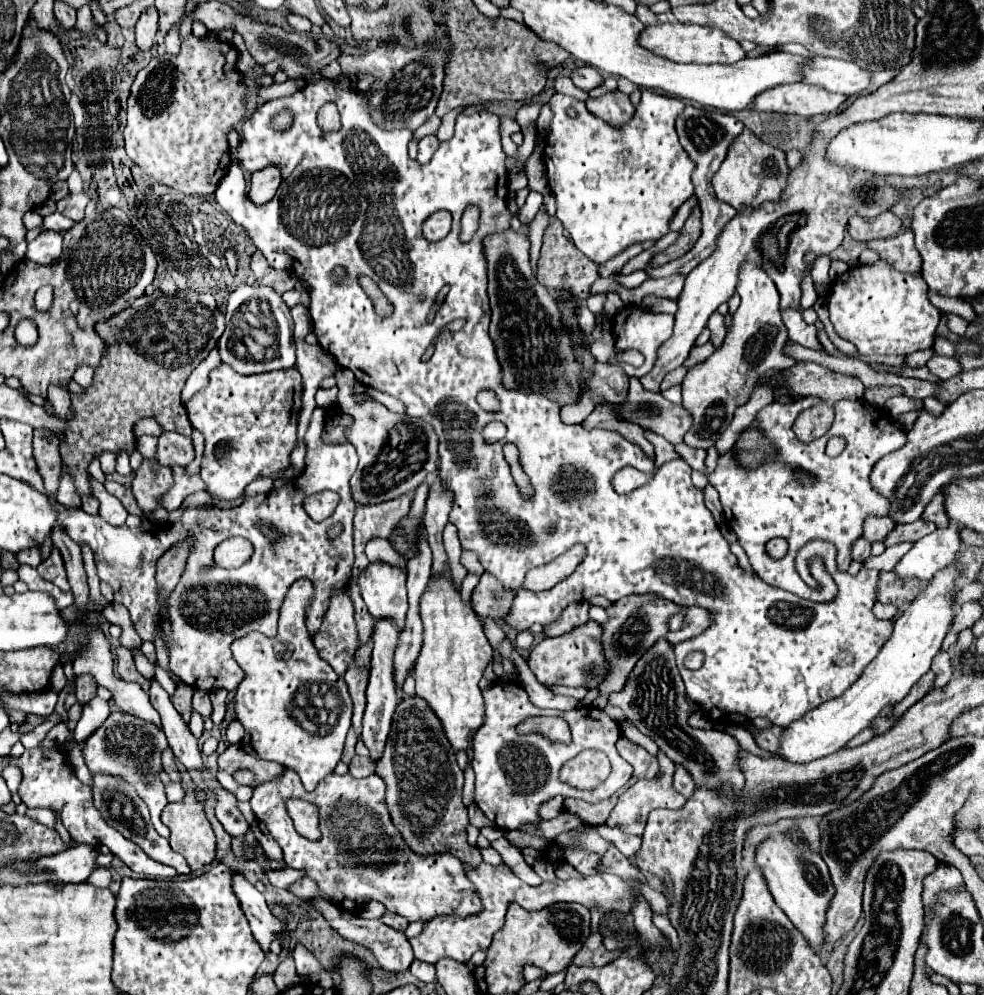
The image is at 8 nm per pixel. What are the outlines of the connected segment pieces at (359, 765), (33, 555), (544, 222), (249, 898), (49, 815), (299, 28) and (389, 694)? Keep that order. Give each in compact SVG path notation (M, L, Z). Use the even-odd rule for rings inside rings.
M354 756L352 762L350 762L350 766L348 766L348 772L350 772L350 776L354 776L354 778L366 778L366 776L374 774L374 766L370 764L368 758Z
M32 548L23 550L22 552L16 554L16 558L20 564L28 564L34 568L36 568L41 563L39 549L35 551L32 551Z
M542 206L534 218L534 222L530 222L530 228L528 228L528 238L532 242L532 248L530 248L530 264L532 268L536 270L536 262L538 262L538 256L540 256L540 246L542 246L542 236L544 236L544 230L550 222L550 216L546 214L546 206Z
M234 874L234 894L242 904L242 910L250 922L254 938L262 946L264 954L268 954L270 944L276 940L276 934L286 932L286 922L276 918L268 910L264 894L258 892L242 874Z
M28 808L26 816L32 818L32 820L38 820L38 822L50 826L50 828L54 828L54 822L56 822L54 812L50 808Z
M292 14L292 20L288 20L288 26L292 30L296 30L296 32L310 32L310 28L312 28L310 20L306 20L306 18L298 16L298 14Z
M376 620L376 630L374 630L374 650L372 650L372 670L370 670L370 682L366 690L366 712L364 712L364 722L362 722L362 742L370 750L370 760L378 762L384 752L384 744L390 732L392 724L392 714L398 706L398 696L396 696L396 684L394 684L394 650L398 646L398 628L390 620Z

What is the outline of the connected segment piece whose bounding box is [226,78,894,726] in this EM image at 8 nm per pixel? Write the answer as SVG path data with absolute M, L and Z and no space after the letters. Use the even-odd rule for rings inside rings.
M320 78L306 84L292 96L264 102L244 120L240 144L232 150L232 158L248 172L278 166L282 172L282 184L274 200L266 206L254 206L248 202L246 194L226 194L226 212L246 230L256 250L264 254L272 268L292 270L308 284L312 332L316 334L322 350L326 350L340 366L350 368L356 380L364 386L402 400L408 408L408 416L422 418L434 426L440 438L440 474L456 496L450 522L458 528L462 548L476 552L484 570L516 592L506 624L516 630L528 630L534 622L548 626L570 602L588 600L590 596L604 596L610 602L616 602L630 594L656 594L658 598L676 602L678 606L706 608L712 614L712 622L706 632L676 646L678 672L684 680L686 694L712 722L722 726L740 726L758 716L768 716L776 726L788 726L792 718L804 716L808 710L850 688L890 638L894 626L892 620L878 620L872 614L880 572L862 568L856 576L844 574L837 568L836 548L830 542L812 540L797 553L796 570L804 582L810 584L808 560L812 556L822 556L826 560L826 570L836 582L838 596L828 604L818 604L802 600L780 588L770 588L770 584L758 576L746 574L738 566L736 556L730 552L730 544L720 534L712 514L704 506L704 494L692 486L692 468L684 460L670 460L644 486L630 494L616 494L610 480L624 466L638 468L640 472L654 470L654 462L638 446L630 444L616 432L586 430L580 424L566 426L560 422L560 406L544 394L506 390L500 384L502 368L488 336L490 304L486 294L486 258L482 252L482 238L486 234L506 232L512 218L506 206L508 172L504 168L506 154L500 144L498 126L500 118L490 110L482 110L472 116L460 114L452 140L440 142L436 156L432 156L428 164L418 164L416 160L410 160L406 152L408 142L412 140L412 130L378 128L370 118L366 92L344 90L334 86L332 80ZM326 102L334 102L338 106L342 118L342 130L338 132L324 134L316 124L316 112ZM282 108L294 112L294 124L286 132L274 132L270 128L270 118ZM286 163L298 163L288 176ZM466 206L480 208L480 226L474 238L468 244L462 244L458 234ZM438 210L448 210L454 216L452 230L446 238L428 242L422 238L422 222ZM336 266L346 270L346 278L332 274ZM358 274L370 276L380 286L394 306L390 316L382 318L374 312L370 298L356 280ZM444 284L450 286L450 292L442 308L430 320L432 304ZM458 318L466 320L458 332L444 328ZM428 348L432 348L432 356L422 360ZM482 390L492 390L496 394L500 402L498 412L486 412L480 408L476 396ZM492 420L506 424L506 438L510 438L510 442L518 448L518 460L536 490L530 502L526 502L514 486L510 466L502 456L502 442L486 444L482 440L482 428ZM550 522L556 526L552 536L548 534ZM578 542L588 548L588 554L572 576L546 592L528 592L522 588L524 576L530 568L550 562ZM694 650L702 650L706 660L700 670L692 672L686 670L682 662Z

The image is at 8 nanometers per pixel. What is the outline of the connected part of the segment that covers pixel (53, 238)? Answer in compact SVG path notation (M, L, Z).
M46 230L28 244L26 258L36 264L54 264L60 258L60 254L62 254L62 234Z

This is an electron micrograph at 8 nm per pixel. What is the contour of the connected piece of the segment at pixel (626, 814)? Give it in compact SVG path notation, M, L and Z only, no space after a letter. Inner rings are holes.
M660 752L658 754L658 762L660 762L660 770L662 770L662 778L658 778L658 780L638 780L636 784L632 784L622 796L620 796L620 800L618 800L618 804L616 804L616 808L614 808L614 812L612 812L612 816L608 818L608 826L612 826L612 828L620 828L622 832L626 832L626 834L634 834L634 836L642 836L644 832L644 826L646 826L646 820L648 820L648 814L652 812L652 810L656 810L656 808L680 808L684 802L686 802L686 798L682 796L682 794L678 794L676 790L674 790L674 786L672 786L672 774L674 774L674 762L670 762L670 758L664 754L664 752Z

